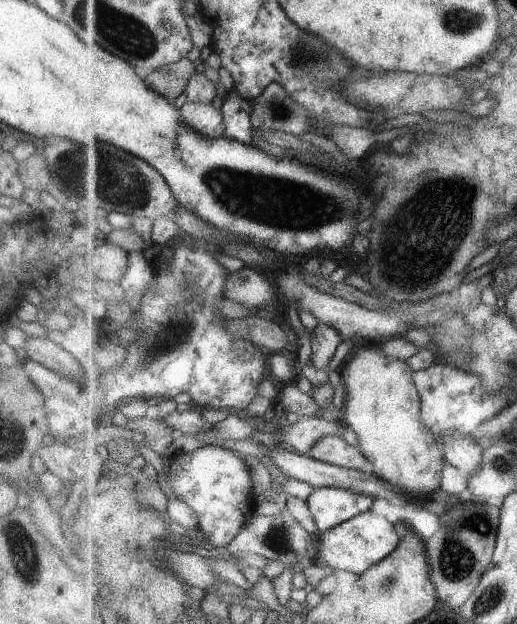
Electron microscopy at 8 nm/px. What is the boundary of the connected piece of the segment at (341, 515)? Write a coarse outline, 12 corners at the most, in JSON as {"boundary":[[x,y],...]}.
{"boundary":[[316,488],[307,503],[321,533],[373,507],[373,498]]}

